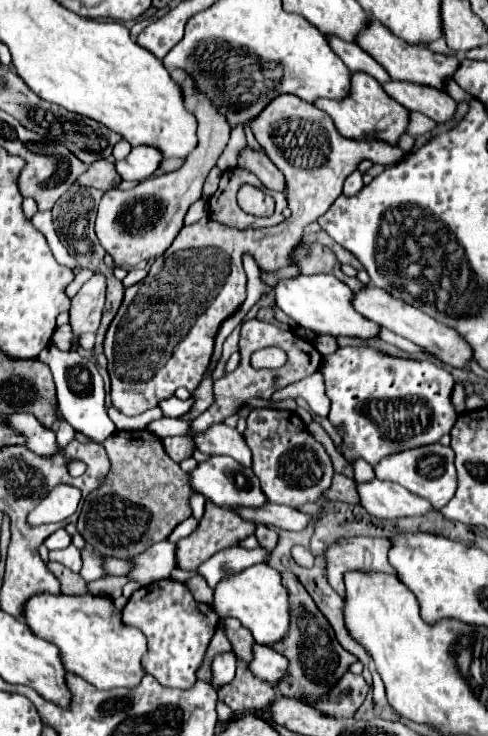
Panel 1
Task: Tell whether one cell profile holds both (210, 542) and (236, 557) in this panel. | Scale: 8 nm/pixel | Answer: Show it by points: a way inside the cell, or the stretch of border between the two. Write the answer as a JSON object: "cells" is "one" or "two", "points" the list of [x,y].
{"cells":"two","points":[[196,570],[198,566],[201,566],[220,550],[239,545]]}

